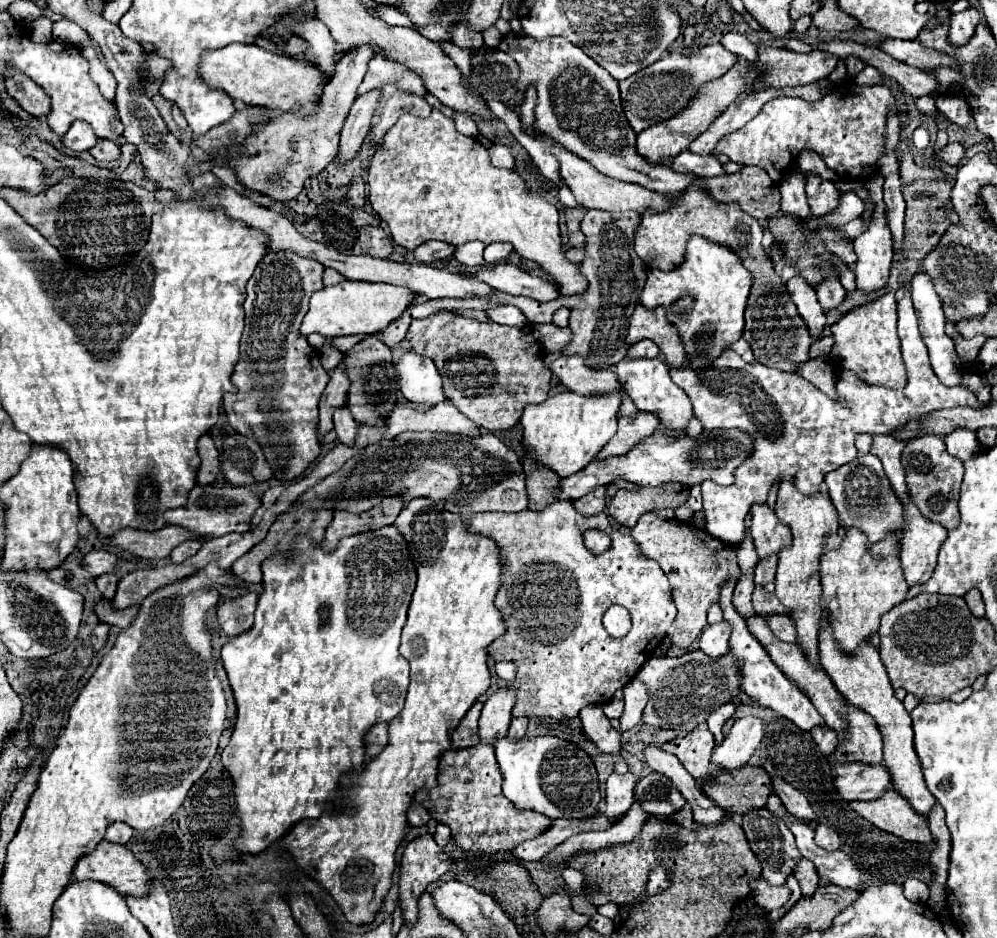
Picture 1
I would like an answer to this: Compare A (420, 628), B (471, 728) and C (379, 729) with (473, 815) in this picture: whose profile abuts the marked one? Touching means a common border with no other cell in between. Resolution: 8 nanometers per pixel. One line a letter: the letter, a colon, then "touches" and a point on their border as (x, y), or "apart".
A: touches (436, 775)
B: touches (464, 747)
C: apart

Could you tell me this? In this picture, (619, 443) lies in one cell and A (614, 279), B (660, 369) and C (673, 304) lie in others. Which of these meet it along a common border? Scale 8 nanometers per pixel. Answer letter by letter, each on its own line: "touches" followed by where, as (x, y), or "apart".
A: apart
B: touches (652, 413)
C: apart

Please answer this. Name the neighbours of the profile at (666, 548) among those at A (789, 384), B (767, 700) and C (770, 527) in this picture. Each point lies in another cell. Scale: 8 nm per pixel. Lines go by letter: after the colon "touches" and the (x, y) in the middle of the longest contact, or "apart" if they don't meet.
A: touches (715, 538)
B: touches (719, 584)
C: apart

